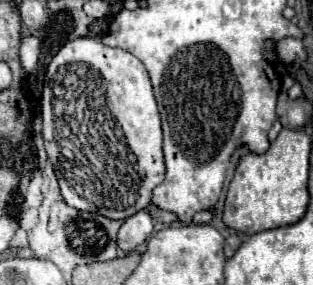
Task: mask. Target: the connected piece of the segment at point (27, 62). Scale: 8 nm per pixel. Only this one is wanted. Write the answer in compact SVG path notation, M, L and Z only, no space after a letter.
M36 35L24 37L22 45L20 45L20 61L22 61L22 67L26 73L30 73L36 67L38 55L40 55L40 37L36 37Z

